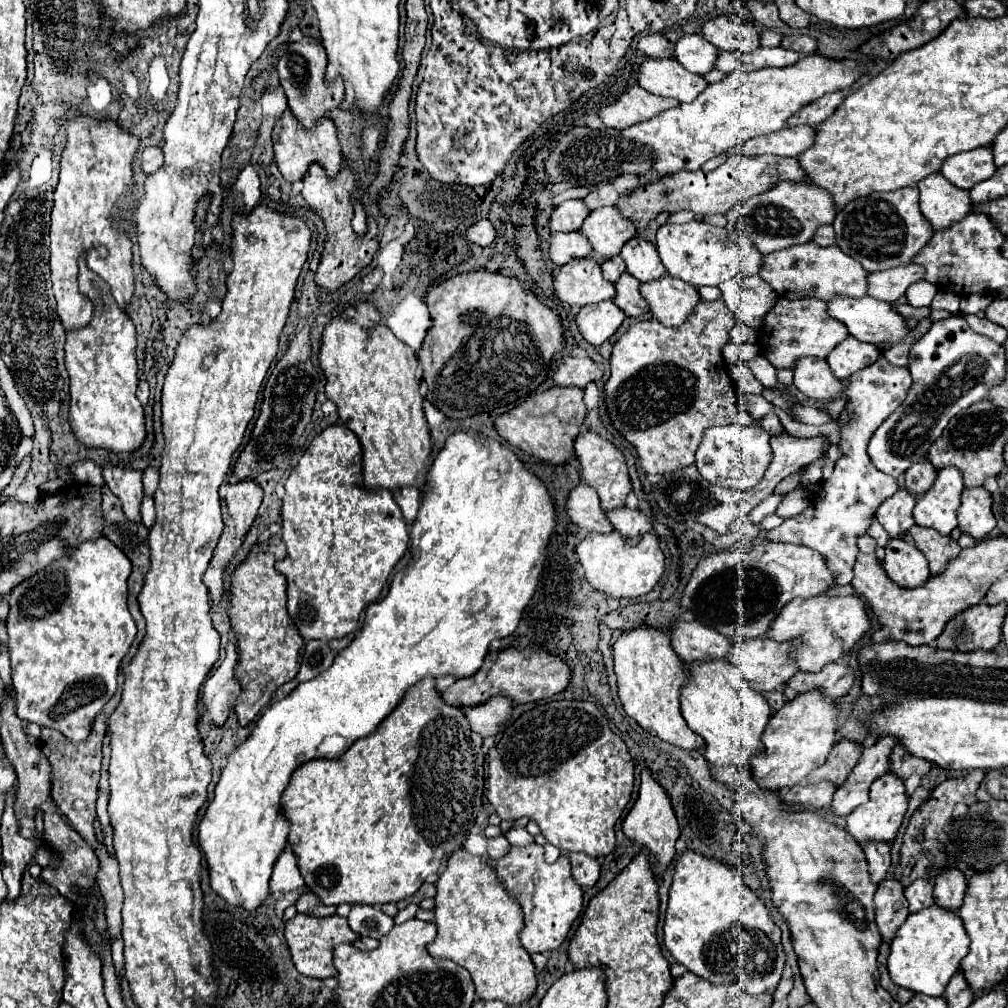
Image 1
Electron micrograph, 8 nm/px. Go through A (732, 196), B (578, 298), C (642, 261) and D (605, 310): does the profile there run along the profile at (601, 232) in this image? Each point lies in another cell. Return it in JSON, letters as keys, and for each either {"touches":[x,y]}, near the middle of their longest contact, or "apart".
{"A":{"touches":[627,218]},"B":{"touches":[595,259]},"C":{"touches":[625,243]},"D":"apart"}

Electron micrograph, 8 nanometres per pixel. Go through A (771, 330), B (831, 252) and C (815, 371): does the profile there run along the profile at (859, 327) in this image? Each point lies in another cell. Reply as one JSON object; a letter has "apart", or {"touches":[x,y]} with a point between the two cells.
{"A":{"touches":[837,319]},"B":{"touches":[847,297]},"C":"apart"}

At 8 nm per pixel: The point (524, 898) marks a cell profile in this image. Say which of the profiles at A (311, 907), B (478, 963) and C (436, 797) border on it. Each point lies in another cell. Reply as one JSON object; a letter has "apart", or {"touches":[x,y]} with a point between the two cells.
{"A":"apart","B":{"touches":[520,908]},"C":"apart"}

